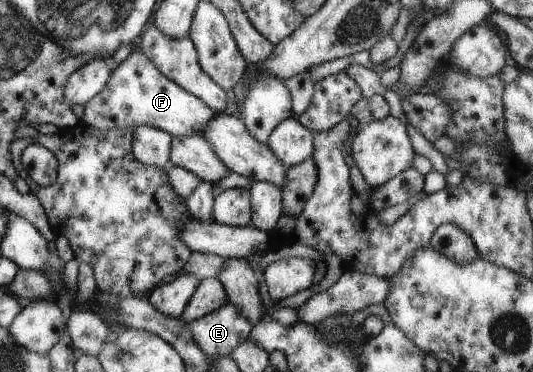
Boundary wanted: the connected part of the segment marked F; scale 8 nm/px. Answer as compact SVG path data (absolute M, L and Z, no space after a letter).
M130 51L126 60L115 66L109 75L104 87L84 105L83 116L80 122L94 129L112 129L115 127L138 127L141 125L152 126L162 131L167 131L172 137L186 137L192 134L202 134L206 124L215 116L215 113L204 102L201 102L191 93L186 93L172 80L163 76L148 58L139 51Z

